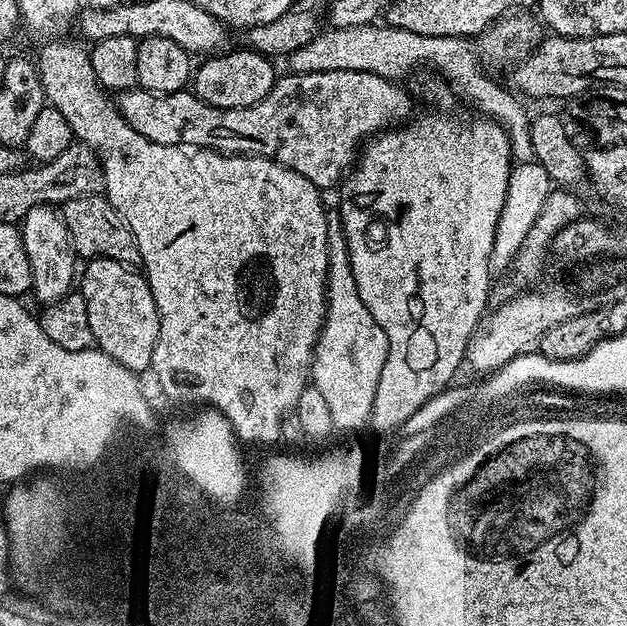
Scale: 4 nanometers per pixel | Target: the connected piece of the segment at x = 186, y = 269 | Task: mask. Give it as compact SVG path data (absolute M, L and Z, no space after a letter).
M53 40L50 44L43 45L41 53L35 56L37 73L41 76L46 101L52 108L59 110L63 118L67 118L67 126L71 126L74 137L96 152L105 175L103 195L123 218L135 238L135 246L141 255L139 264L155 298L159 314L159 338L155 342L151 372L157 375L157 384L167 399L174 400L177 404L208 405L210 409L220 411L242 445L273 444L281 436L281 416L296 407L299 394L303 394L303 390L310 383L317 333L325 320L325 283L329 277L329 259L325 217L327 208L326 205L321 205L322 193L314 188L307 178L303 178L303 174L265 156L231 156L228 152L200 148L197 144L153 144L143 138L143 134L136 132L122 118L120 107L114 101L113 104L109 101L110 93L98 84L95 70L91 70L90 49L84 43L81 44L76 44L73 40Z

